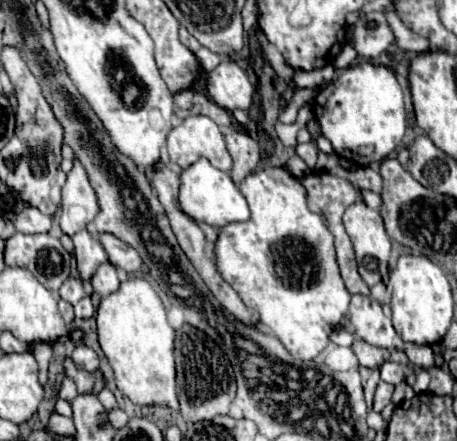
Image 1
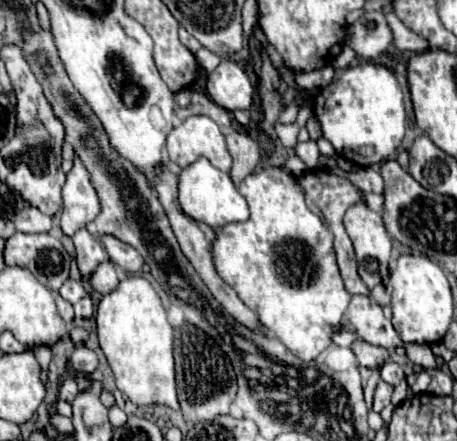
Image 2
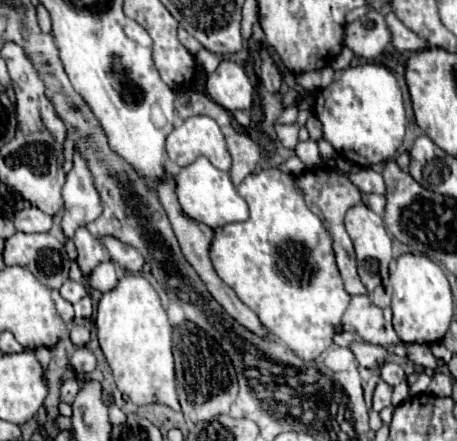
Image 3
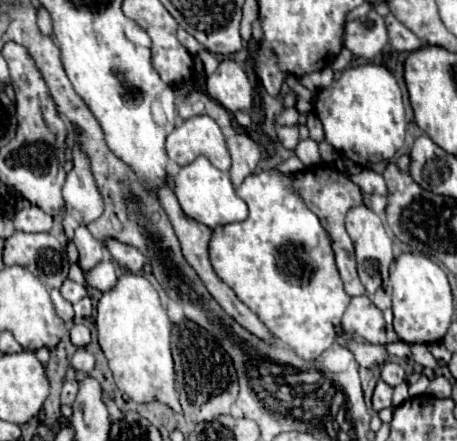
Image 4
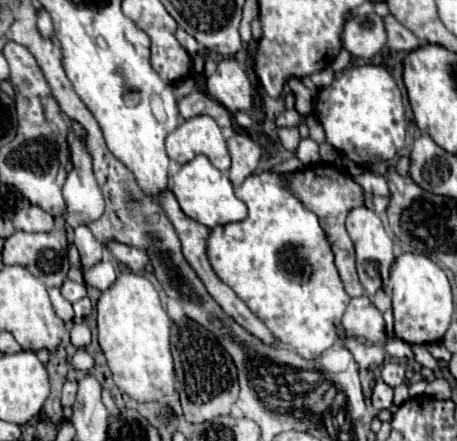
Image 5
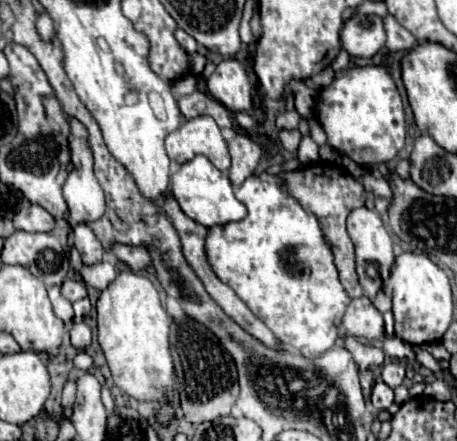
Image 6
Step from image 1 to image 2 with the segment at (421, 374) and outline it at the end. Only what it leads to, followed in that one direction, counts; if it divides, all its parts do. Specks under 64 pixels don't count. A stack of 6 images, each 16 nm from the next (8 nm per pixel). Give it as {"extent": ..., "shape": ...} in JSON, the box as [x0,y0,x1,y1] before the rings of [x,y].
{"extent":[411,370,431,394],"shape":[[[422,370],[417,374],[416,382],[411,386],[411,390],[414,394],[420,394],[427,391],[431,382],[431,377],[425,370]]]}

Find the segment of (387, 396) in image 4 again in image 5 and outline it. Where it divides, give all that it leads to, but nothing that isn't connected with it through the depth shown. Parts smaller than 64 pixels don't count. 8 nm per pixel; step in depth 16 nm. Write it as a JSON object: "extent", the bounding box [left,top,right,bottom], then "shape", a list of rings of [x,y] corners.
{"extent":[372,380,392,410],"shape":[[[384,380],[376,382],[374,394],[372,394],[372,406],[374,406],[374,410],[392,406],[392,388],[388,384],[384,384]]]}

